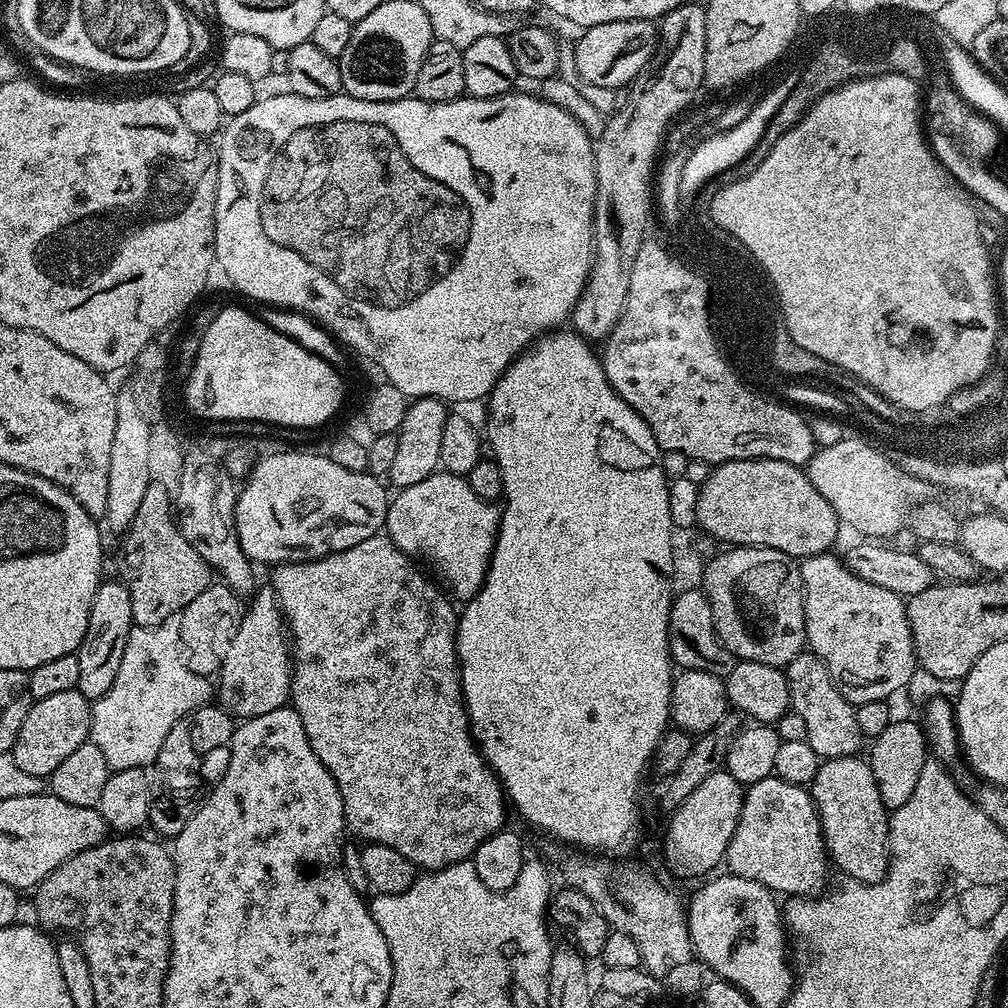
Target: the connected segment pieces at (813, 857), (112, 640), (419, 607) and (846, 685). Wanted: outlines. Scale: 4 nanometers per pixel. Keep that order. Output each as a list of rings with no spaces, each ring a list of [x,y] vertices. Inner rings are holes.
[[[774,774],[762,778],[762,782],[747,785],[738,826],[730,838],[726,853],[726,868],[733,876],[750,878],[767,888],[784,888],[785,897],[788,898],[815,898],[821,895],[826,888],[824,882],[830,861],[828,851],[824,849],[824,836],[820,833],[820,819],[812,802],[811,791],[803,784],[791,784]]]
[[[105,579],[96,588],[86,634],[74,653],[78,658],[76,690],[89,701],[95,702],[102,694],[106,694],[106,690],[110,690],[110,686],[114,686],[114,678],[118,678],[118,666],[122,666],[122,654],[126,654],[126,638],[130,638],[133,627],[128,587],[119,579]]]
[[[377,534],[366,538],[366,542],[358,542],[358,546],[350,546],[348,550],[342,550],[341,552],[332,552],[329,556],[319,556],[317,560],[298,560],[295,563],[275,565],[271,569],[272,581],[270,581],[270,587],[276,593],[276,601],[280,604],[280,611],[284,613],[286,628],[290,633],[290,656],[294,661],[292,665],[290,707],[296,711],[298,718],[302,718],[302,730],[306,730],[306,738],[310,738],[310,746],[314,746],[314,754],[318,754],[318,762],[322,762],[322,766],[326,766],[326,770],[330,770],[330,774],[342,794],[344,822],[347,831],[351,835],[353,832],[354,835],[361,836],[361,841],[369,844],[381,844],[382,846],[390,846],[394,850],[398,850],[398,854],[402,854],[405,858],[410,858],[410,862],[414,862],[417,869],[435,870],[444,868],[447,864],[471,858],[478,850],[478,846],[482,846],[482,842],[486,842],[486,838],[490,838],[495,832],[501,831],[505,827],[504,819],[507,818],[508,812],[510,816],[510,808],[506,803],[503,784],[501,784],[495,772],[492,771],[492,767],[486,763],[484,755],[480,753],[480,749],[476,747],[475,740],[472,739],[472,726],[468,723],[468,708],[464,705],[464,691],[460,685],[460,663],[456,657],[457,609],[452,609],[454,607],[453,601],[423,571],[420,573],[415,566],[417,567],[413,557],[406,555],[402,550],[398,550],[398,546],[394,546],[394,542],[387,534]]]
[[[821,554],[819,556],[810,556],[799,561],[800,577],[804,583],[804,621],[806,622],[806,641],[807,647],[817,656],[826,666],[826,670],[830,674],[830,678],[838,686],[838,690],[842,695],[852,703],[852,705],[865,704],[866,702],[874,702],[875,700],[888,700],[896,691],[907,689],[910,678],[917,670],[916,651],[914,650],[914,642],[910,634],[910,626],[908,625],[908,610],[906,607],[905,597],[894,594],[890,590],[882,590],[882,586],[874,586],[874,582],[862,582],[862,578],[858,578],[851,570],[844,565],[843,559],[839,555]]]

